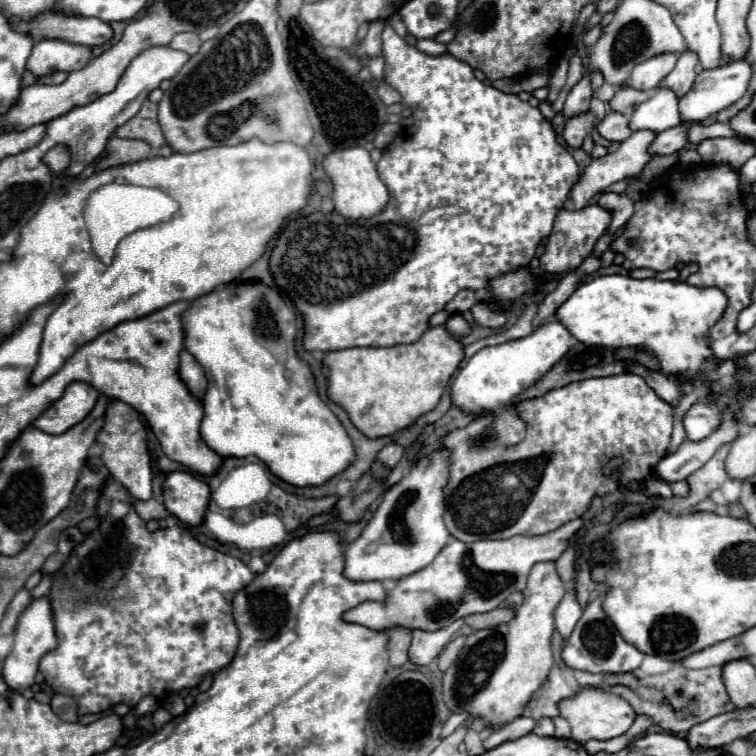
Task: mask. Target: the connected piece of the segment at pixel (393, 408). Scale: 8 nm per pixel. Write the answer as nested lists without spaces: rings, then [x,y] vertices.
[[[431,327],[419,341],[409,343],[409,345],[357,347],[357,349],[329,351],[323,357],[323,367],[327,369],[327,397],[349,413],[351,423],[365,437],[377,439],[377,437],[393,435],[399,429],[413,423],[423,413],[431,411],[439,403],[461,359],[463,359],[463,345],[457,339],[453,339],[443,327]]]

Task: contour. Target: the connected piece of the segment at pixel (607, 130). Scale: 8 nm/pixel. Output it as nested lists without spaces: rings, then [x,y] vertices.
[[[607,113],[601,123],[597,123],[597,133],[607,141],[625,141],[631,135],[627,117],[619,113]]]

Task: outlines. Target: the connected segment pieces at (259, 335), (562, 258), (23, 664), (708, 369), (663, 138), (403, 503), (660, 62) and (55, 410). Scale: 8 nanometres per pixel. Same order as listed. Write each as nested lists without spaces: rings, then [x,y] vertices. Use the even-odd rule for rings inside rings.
[[[235,283],[235,285],[229,285],[229,287],[221,289],[221,291],[211,291],[211,293],[199,297],[189,307],[189,311],[185,311],[183,325],[185,325],[185,349],[197,359],[197,363],[205,369],[205,375],[209,379],[209,389],[207,389],[205,399],[203,399],[205,417],[201,421],[201,437],[215,453],[219,453],[221,457],[247,457],[247,455],[253,455],[253,457],[265,461],[265,465],[269,467],[269,471],[273,475],[277,475],[281,481],[285,481],[289,485],[295,485],[295,487],[317,487],[317,485],[323,485],[331,477],[335,477],[341,471],[345,471],[355,461],[355,447],[353,447],[351,437],[347,435],[347,431],[341,425],[341,421],[337,419],[337,415],[319,397],[313,373],[307,367],[307,363],[297,359],[297,355],[293,351],[293,341],[295,341],[295,331],[297,331],[297,327],[295,327],[295,309],[275,289],[269,289],[263,283]]]
[[[587,205],[579,211],[561,209],[555,217],[555,225],[549,235],[545,253],[539,259],[539,269],[543,273],[565,273],[565,271],[577,269],[583,263],[583,259],[591,255],[595,241],[605,233],[609,221],[611,221],[611,213],[601,209],[599,205]]]
[[[47,597],[31,601],[29,607],[19,615],[17,621],[17,629],[15,629],[15,645],[13,645],[13,653],[5,659],[3,663],[3,681],[9,687],[11,693],[21,693],[25,689],[29,689],[35,681],[35,673],[37,673],[37,665],[41,661],[41,657],[51,651],[57,645],[57,637],[55,637],[55,625],[53,625],[53,617],[51,617],[51,603]]]
[[[603,275],[593,277],[579,285],[575,293],[555,311],[555,317],[561,325],[567,327],[567,331],[579,339],[585,345],[601,345],[601,347],[643,347],[657,355],[661,371],[665,375],[687,375],[693,379],[697,373],[703,375],[703,379],[713,381],[711,391],[727,391],[733,385],[739,385],[735,379],[735,361],[705,361],[707,355],[713,355],[707,345],[707,331],[709,327],[723,315],[727,305],[727,297],[719,289],[697,289],[687,283],[675,283],[675,281],[657,281],[657,279],[633,279],[629,275]]]
[[[681,123],[679,127],[667,129],[663,133],[657,133],[657,137],[653,139],[653,143],[649,145],[649,153],[651,155],[671,155],[671,153],[679,153],[685,145],[687,145],[687,127],[691,123]]]
[[[445,449],[419,459],[411,471],[383,495],[383,503],[359,539],[345,547],[345,577],[351,581],[385,581],[425,569],[451,537],[443,523],[443,487],[447,485],[447,477],[449,453]]]
[[[671,53],[657,55],[653,59],[639,63],[631,73],[631,87],[639,91],[655,89],[661,83],[661,79],[675,67],[675,63],[677,63],[677,55]]]
[[[73,381],[71,385],[67,385],[67,389],[63,391],[63,395],[59,399],[55,399],[35,421],[33,427],[51,433],[51,435],[59,435],[65,433],[67,429],[71,429],[73,425],[77,425],[79,421],[83,421],[87,417],[87,413],[93,409],[93,405],[99,399],[99,391],[83,381]]]

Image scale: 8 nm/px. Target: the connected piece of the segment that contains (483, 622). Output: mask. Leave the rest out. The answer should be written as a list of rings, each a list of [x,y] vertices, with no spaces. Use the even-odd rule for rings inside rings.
[[[493,609],[489,613],[469,615],[469,617],[465,617],[465,623],[473,629],[495,629],[495,627],[511,621],[511,617],[515,617],[515,613],[511,609]]]

